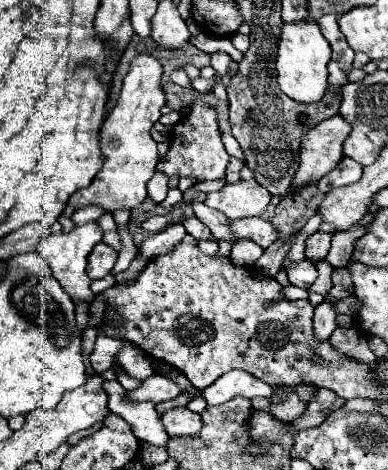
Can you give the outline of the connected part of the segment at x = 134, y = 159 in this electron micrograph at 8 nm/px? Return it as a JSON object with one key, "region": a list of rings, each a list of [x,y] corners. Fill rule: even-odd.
{"region":[[[147,52],[135,54],[129,72],[123,78],[123,88],[117,104],[101,128],[101,150],[105,154],[105,164],[87,188],[77,190],[69,198],[75,200],[75,208],[97,204],[107,212],[113,212],[117,208],[133,210],[147,198],[147,182],[151,180],[159,162],[157,142],[151,138],[151,128],[161,118],[161,108],[167,102],[165,90],[161,86],[161,76],[163,68],[155,56]]]}

